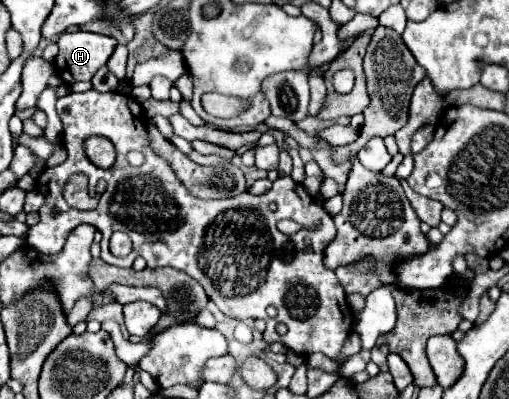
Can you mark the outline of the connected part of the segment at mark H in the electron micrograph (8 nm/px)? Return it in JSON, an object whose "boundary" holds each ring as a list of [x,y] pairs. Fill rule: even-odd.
{"boundary":[[[63,32],[57,40],[59,54],[55,58],[55,70],[61,80],[73,84],[77,80],[91,80],[93,74],[105,66],[113,54],[117,40],[93,32]]]}

